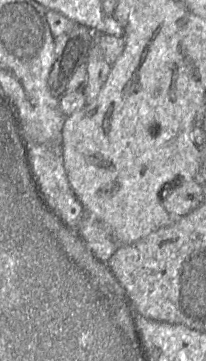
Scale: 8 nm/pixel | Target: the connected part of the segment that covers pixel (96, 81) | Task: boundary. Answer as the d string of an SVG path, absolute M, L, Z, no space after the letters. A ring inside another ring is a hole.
M93 31L93 39L87 60L88 81L83 91L86 98L86 104L93 102L97 98L112 66L104 59L102 51L98 45L96 34L97 32Z

